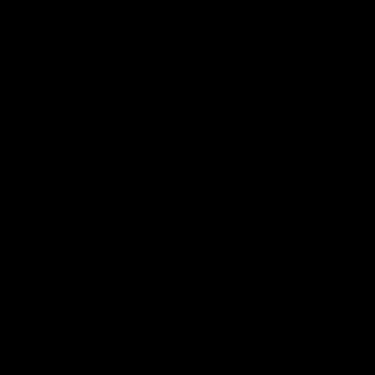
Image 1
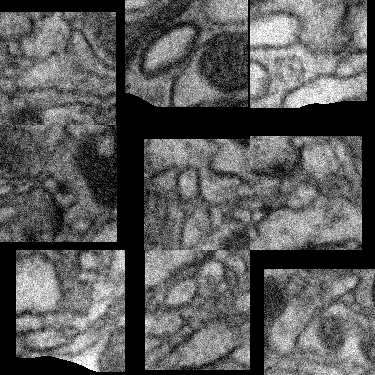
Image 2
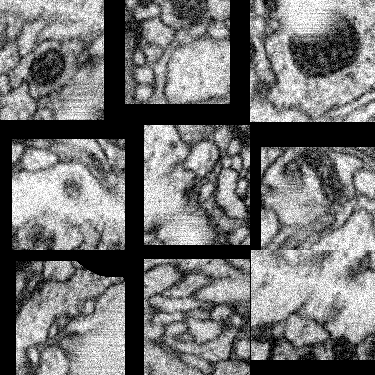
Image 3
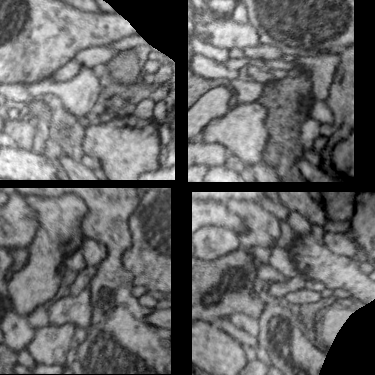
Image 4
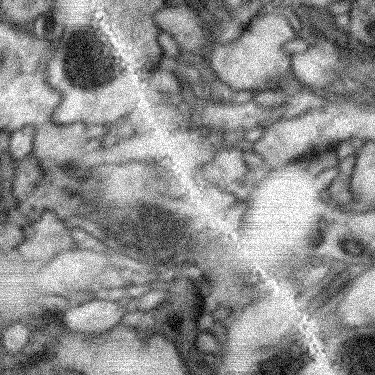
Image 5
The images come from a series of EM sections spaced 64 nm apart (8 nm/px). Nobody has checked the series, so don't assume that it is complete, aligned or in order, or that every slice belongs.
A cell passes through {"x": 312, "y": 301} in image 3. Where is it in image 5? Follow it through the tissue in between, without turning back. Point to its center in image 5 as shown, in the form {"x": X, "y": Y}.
{"x": 230, "y": 167}

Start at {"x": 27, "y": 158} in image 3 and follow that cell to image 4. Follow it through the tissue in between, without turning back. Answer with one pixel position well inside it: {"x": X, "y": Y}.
{"x": 338, "y": 244}

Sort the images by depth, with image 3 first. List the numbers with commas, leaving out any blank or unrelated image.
3, 2, 5, 4

